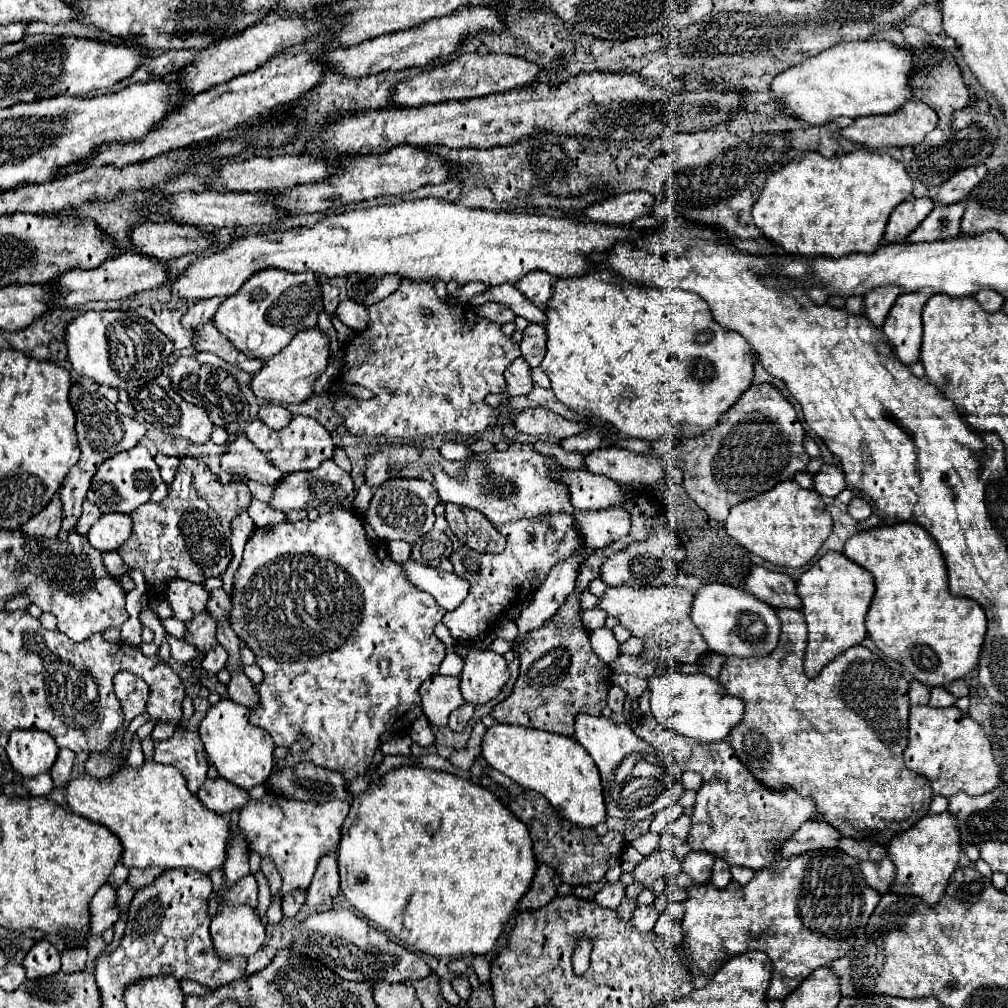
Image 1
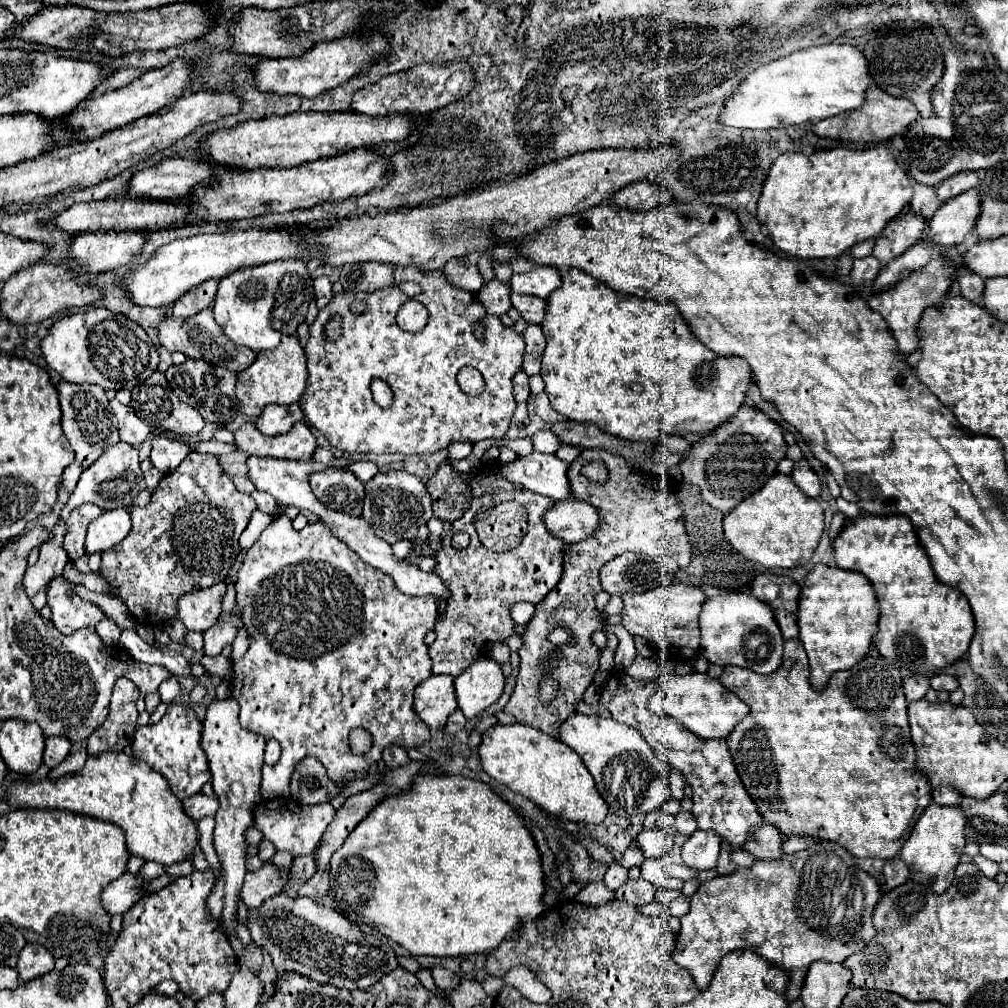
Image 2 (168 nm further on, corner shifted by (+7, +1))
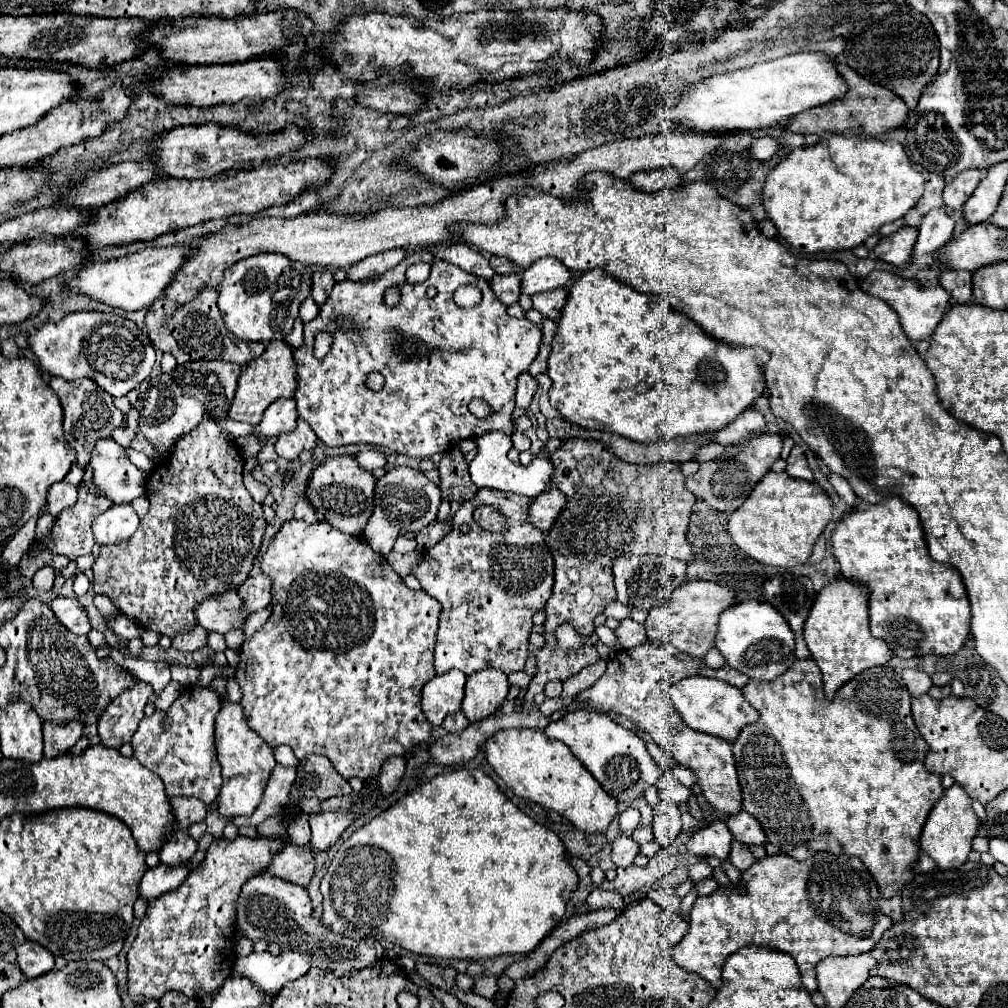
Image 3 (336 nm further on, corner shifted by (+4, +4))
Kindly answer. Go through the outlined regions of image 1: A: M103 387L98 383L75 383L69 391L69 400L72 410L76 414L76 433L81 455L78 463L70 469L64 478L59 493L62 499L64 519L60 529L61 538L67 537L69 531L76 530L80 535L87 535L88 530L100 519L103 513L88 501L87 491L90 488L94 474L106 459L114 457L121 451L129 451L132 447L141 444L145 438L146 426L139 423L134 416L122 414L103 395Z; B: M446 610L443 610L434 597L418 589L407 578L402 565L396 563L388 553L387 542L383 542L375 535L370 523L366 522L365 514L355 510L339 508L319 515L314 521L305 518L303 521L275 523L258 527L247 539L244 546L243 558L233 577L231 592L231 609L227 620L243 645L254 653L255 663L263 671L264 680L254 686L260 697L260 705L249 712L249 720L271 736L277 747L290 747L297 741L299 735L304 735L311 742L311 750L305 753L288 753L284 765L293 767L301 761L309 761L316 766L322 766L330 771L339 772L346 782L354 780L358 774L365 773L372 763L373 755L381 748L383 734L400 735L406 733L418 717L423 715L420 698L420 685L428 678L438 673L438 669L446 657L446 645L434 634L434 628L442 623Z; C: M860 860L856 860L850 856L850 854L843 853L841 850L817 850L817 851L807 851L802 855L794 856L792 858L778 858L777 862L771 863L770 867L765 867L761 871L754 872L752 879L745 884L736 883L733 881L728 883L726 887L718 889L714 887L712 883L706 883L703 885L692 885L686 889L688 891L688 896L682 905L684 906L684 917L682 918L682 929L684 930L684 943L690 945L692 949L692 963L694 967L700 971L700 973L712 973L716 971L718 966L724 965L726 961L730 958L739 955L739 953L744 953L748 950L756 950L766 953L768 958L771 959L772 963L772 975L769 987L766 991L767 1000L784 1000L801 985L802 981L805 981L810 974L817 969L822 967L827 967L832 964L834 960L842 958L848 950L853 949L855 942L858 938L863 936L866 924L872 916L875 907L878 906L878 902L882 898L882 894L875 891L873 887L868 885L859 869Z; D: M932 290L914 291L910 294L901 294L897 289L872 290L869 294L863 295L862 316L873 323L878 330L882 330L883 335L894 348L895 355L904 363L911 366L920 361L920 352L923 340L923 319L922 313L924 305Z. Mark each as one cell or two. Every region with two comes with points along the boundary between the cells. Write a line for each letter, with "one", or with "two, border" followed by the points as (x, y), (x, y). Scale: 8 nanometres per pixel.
A: two, border (86, 497), (82, 501), (81, 512), (75, 520), (75, 529)
B: one
C: one
D: two, border (899, 292), (885, 316), (881, 329)

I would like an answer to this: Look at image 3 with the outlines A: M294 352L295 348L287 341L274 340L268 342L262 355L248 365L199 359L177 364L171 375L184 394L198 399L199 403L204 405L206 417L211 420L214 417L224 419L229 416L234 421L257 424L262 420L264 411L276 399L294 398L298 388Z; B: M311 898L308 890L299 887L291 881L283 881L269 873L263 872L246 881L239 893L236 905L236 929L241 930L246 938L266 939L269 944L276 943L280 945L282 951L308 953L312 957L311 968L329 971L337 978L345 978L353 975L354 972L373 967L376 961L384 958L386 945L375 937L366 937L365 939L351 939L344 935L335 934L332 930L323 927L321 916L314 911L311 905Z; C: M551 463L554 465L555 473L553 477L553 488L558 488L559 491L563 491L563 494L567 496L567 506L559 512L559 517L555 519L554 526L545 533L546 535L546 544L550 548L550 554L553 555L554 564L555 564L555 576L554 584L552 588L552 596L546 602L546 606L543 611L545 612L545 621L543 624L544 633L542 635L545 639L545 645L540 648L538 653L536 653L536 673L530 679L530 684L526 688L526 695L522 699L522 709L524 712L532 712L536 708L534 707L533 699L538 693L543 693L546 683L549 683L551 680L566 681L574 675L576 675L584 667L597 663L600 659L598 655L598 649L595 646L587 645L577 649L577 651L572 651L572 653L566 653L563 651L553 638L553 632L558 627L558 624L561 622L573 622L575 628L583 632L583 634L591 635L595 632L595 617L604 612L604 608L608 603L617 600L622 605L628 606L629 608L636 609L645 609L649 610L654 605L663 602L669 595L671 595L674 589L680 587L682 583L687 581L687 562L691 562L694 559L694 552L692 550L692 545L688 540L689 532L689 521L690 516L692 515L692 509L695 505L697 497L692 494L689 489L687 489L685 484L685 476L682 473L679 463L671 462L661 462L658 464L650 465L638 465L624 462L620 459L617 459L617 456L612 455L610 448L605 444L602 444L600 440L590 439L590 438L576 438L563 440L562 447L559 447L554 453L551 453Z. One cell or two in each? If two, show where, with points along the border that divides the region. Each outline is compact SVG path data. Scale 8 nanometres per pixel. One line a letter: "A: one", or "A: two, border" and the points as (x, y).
A: two, border (243, 366), (237, 379), (237, 386), (227, 412), (228, 415)
B: one
C: two, border (686, 562), (678, 558), (654, 553), (621, 554), (611, 564), (612, 583), (617, 599)

